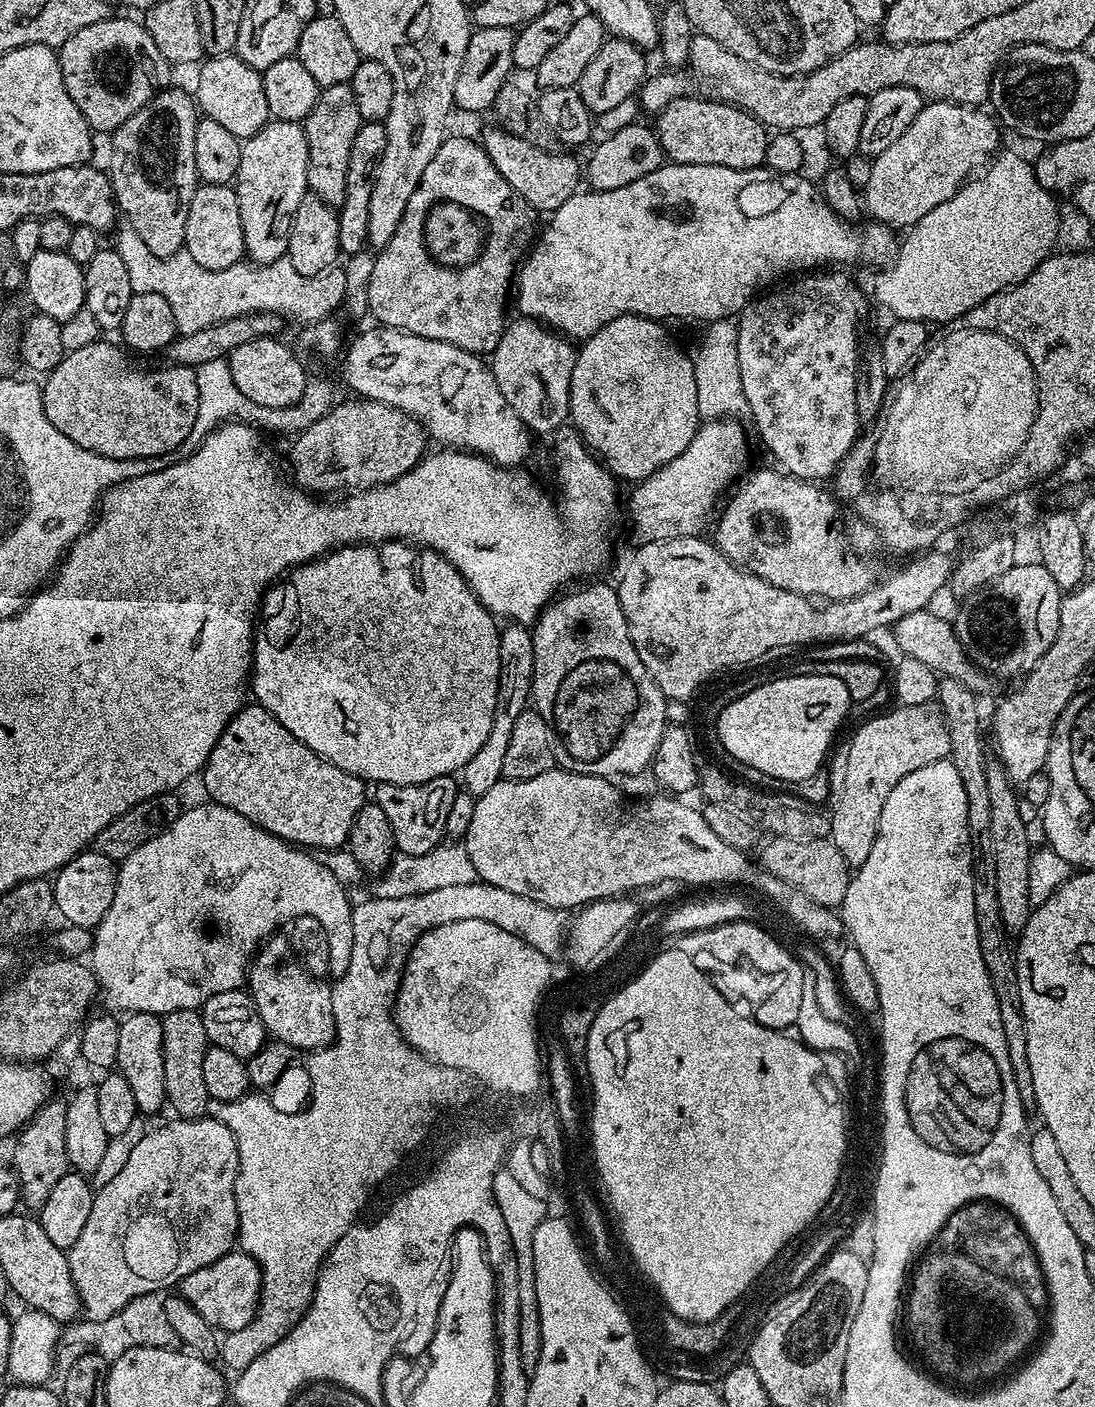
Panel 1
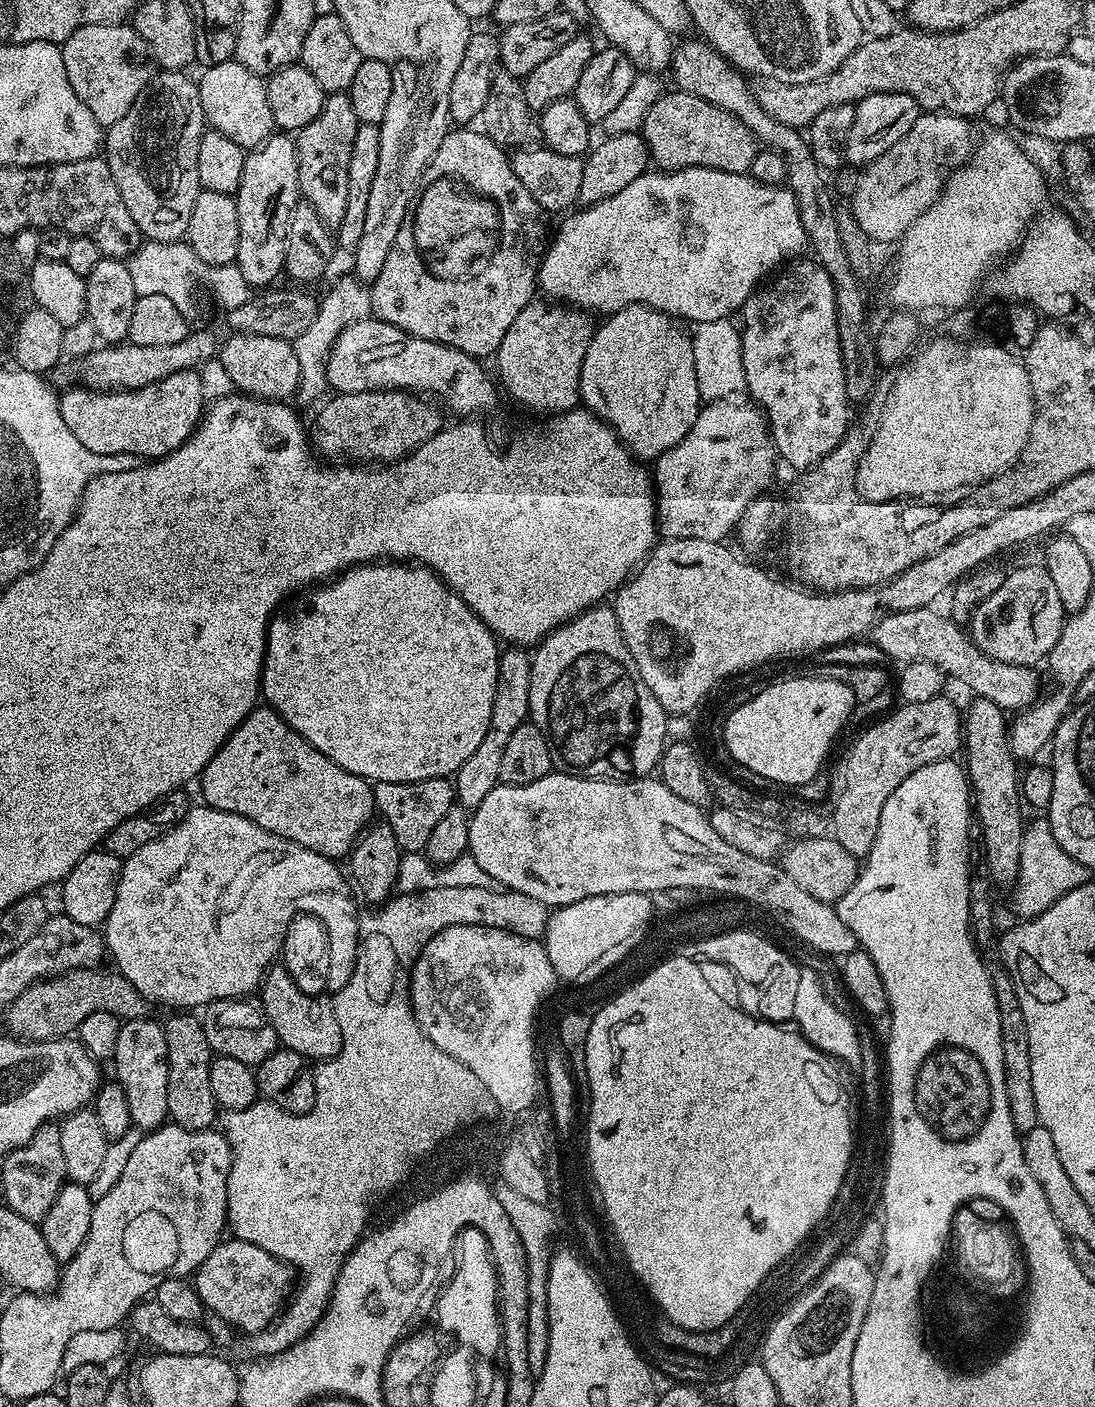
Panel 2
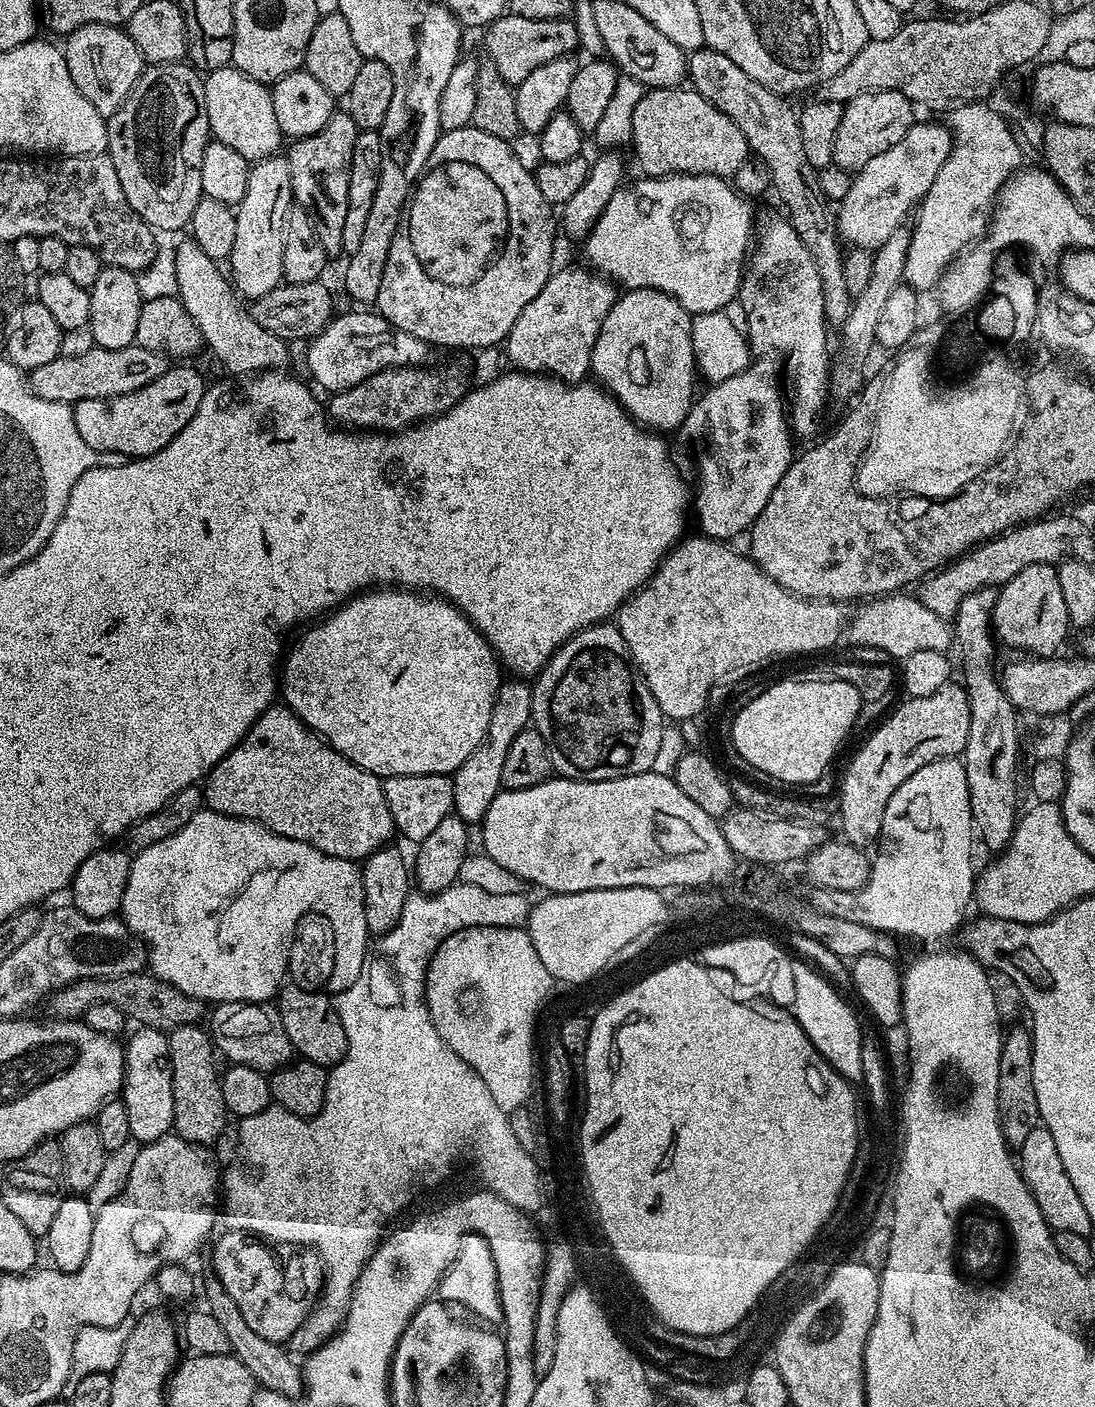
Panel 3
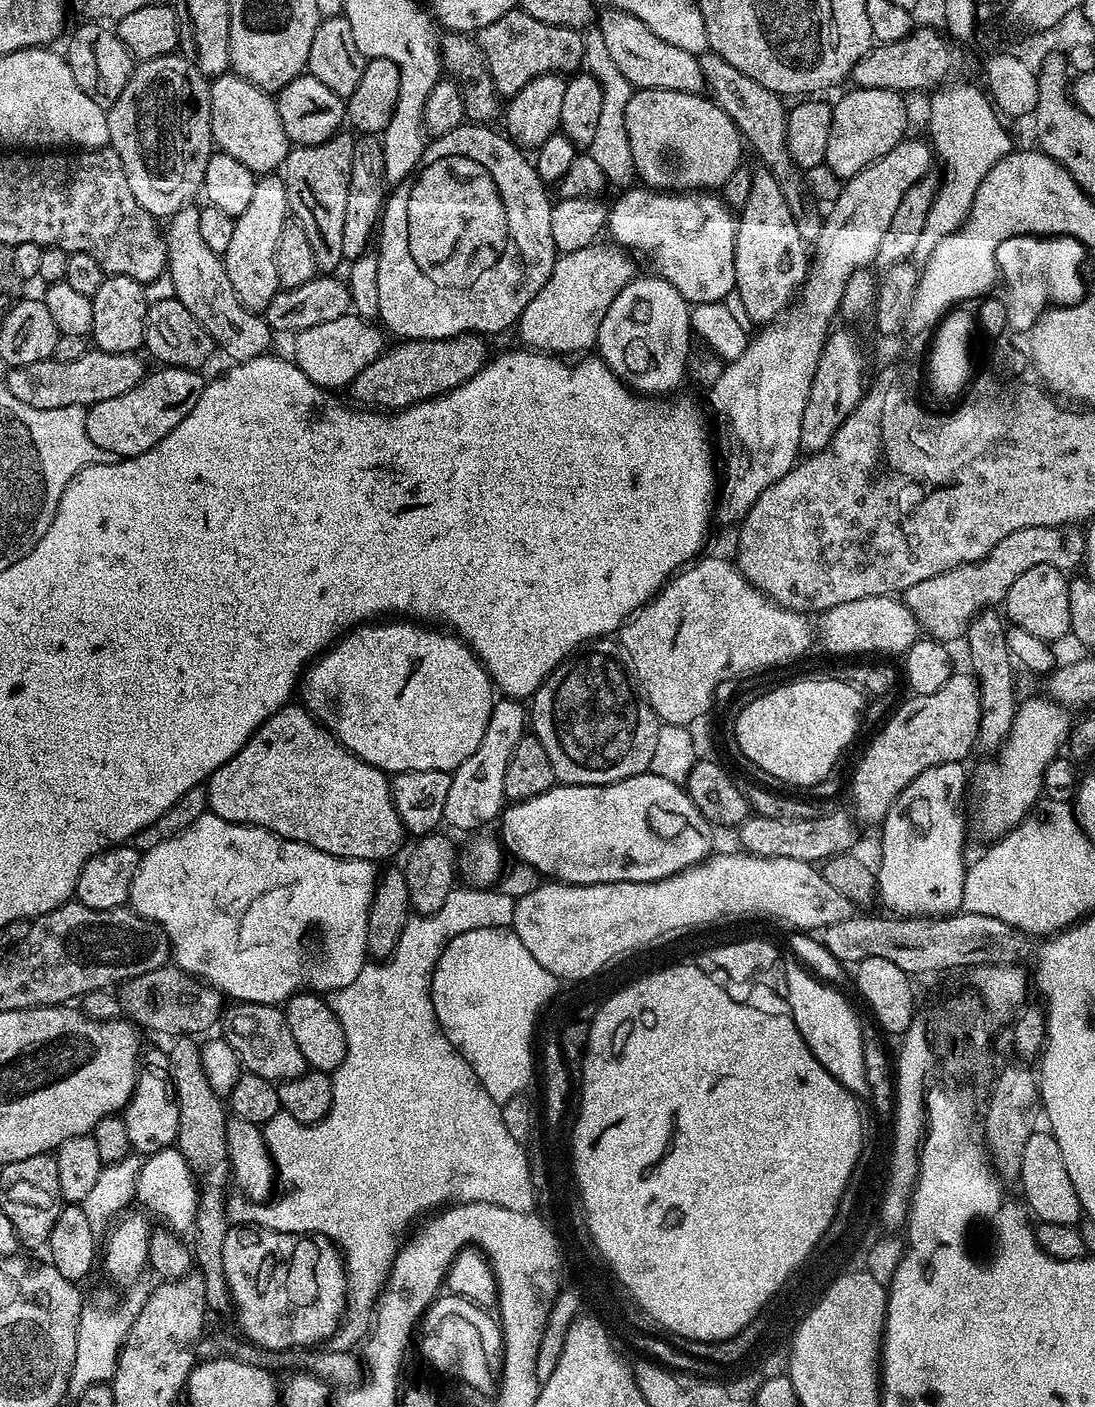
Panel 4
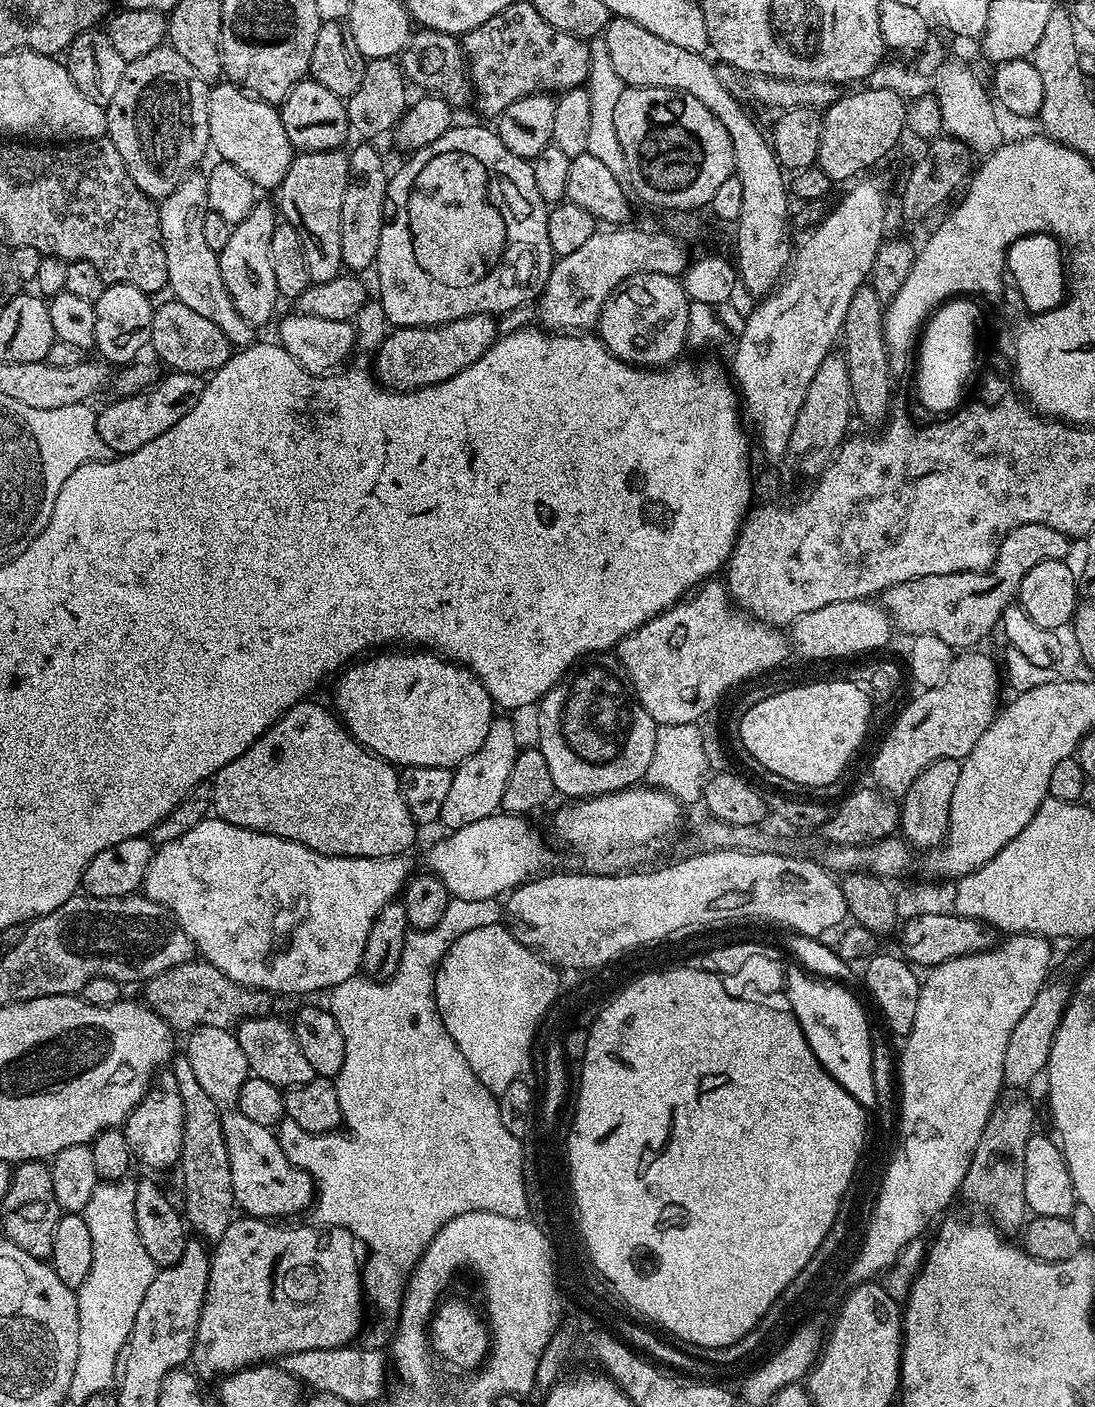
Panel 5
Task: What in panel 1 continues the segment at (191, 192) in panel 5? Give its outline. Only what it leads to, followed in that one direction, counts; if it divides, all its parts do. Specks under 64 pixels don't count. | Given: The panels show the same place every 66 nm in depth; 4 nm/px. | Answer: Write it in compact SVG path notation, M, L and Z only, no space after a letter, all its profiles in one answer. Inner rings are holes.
M261 338L247 341L226 357L230 375L242 394L250 402L263 408L289 408L301 398L309 373L304 373L304 364L280 341L280 338Z

